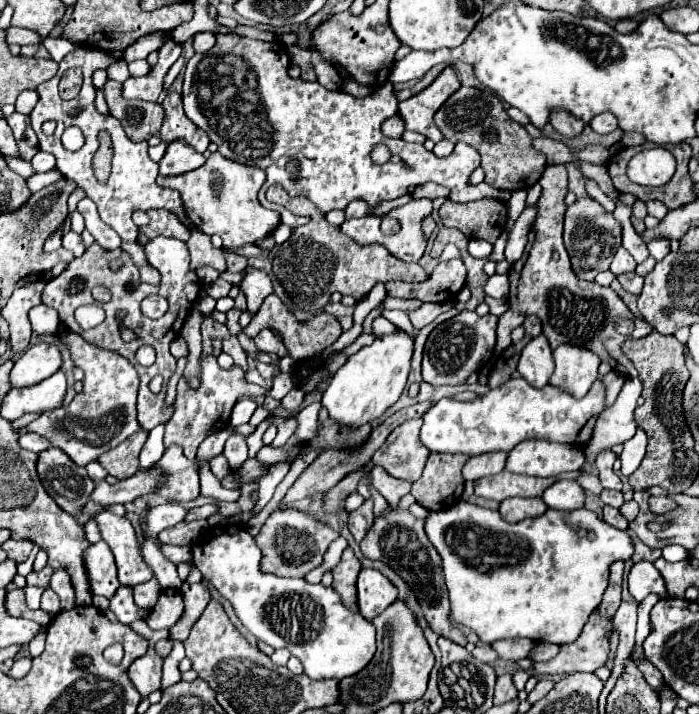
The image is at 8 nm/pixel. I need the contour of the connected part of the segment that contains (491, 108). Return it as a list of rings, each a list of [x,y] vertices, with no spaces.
[[[461,87],[455,91],[443,107],[435,113],[435,125],[441,129],[445,139],[453,143],[467,143],[481,155],[481,167],[485,171],[485,183],[495,189],[529,189],[545,171],[545,155],[531,147],[531,137],[525,127],[509,119],[501,101],[491,91]]]

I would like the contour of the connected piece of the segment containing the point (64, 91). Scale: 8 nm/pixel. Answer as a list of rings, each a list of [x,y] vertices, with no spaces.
[[[69,69],[61,83],[59,83],[59,93],[63,99],[73,99],[77,97],[79,89],[81,89],[81,83],[83,83],[83,77],[81,77],[81,69]]]

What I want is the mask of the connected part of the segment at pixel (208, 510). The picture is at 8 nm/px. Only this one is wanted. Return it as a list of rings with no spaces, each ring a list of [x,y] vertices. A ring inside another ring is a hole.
[[[211,503],[211,505],[203,505],[203,507],[193,507],[189,509],[189,515],[185,515],[185,521],[197,521],[197,519],[207,519],[211,515],[217,513],[217,505]]]

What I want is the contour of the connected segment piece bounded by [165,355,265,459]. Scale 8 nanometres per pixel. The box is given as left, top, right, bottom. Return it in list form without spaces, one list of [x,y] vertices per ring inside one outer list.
[[[207,355],[201,359],[201,385],[199,389],[191,389],[181,377],[177,385],[177,399],[175,399],[175,411],[165,425],[165,447],[179,445],[185,451],[187,459],[193,459],[197,453],[197,447],[215,431],[215,425],[219,419],[223,419],[223,427],[229,423],[229,413],[233,405],[239,401],[239,397],[257,397],[263,395],[265,389],[253,383],[245,381],[245,371],[239,365],[233,365],[231,369],[221,369],[217,363],[217,357]]]

